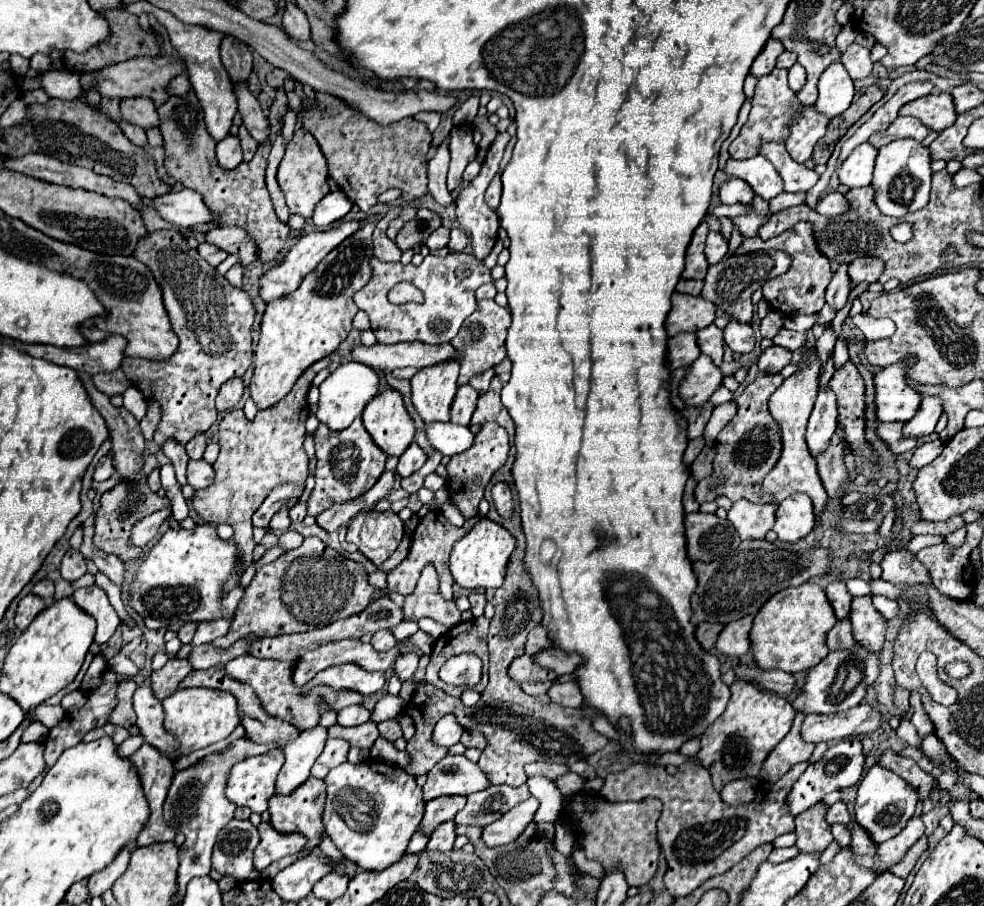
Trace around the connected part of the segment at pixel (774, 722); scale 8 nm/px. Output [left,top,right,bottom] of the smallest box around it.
[698,680,796,790]

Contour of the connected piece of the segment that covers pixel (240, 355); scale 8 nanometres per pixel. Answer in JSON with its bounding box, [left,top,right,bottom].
[122,230,256,444]

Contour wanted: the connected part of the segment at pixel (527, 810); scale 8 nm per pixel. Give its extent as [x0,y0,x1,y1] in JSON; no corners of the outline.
[482,796,538,846]

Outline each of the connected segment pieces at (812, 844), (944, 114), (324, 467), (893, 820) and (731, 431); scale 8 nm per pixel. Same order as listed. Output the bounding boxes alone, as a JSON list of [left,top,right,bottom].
[[796,802,832,852],[900,92,956,132],[310,418,386,494],[856,764,918,842],[694,374,782,504]]

